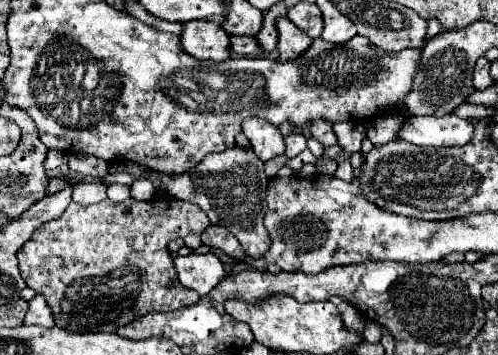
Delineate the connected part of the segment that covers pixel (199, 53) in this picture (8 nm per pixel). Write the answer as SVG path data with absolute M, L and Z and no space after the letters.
M191 20L183 24L181 48L197 60L227 60L229 34L209 20Z

